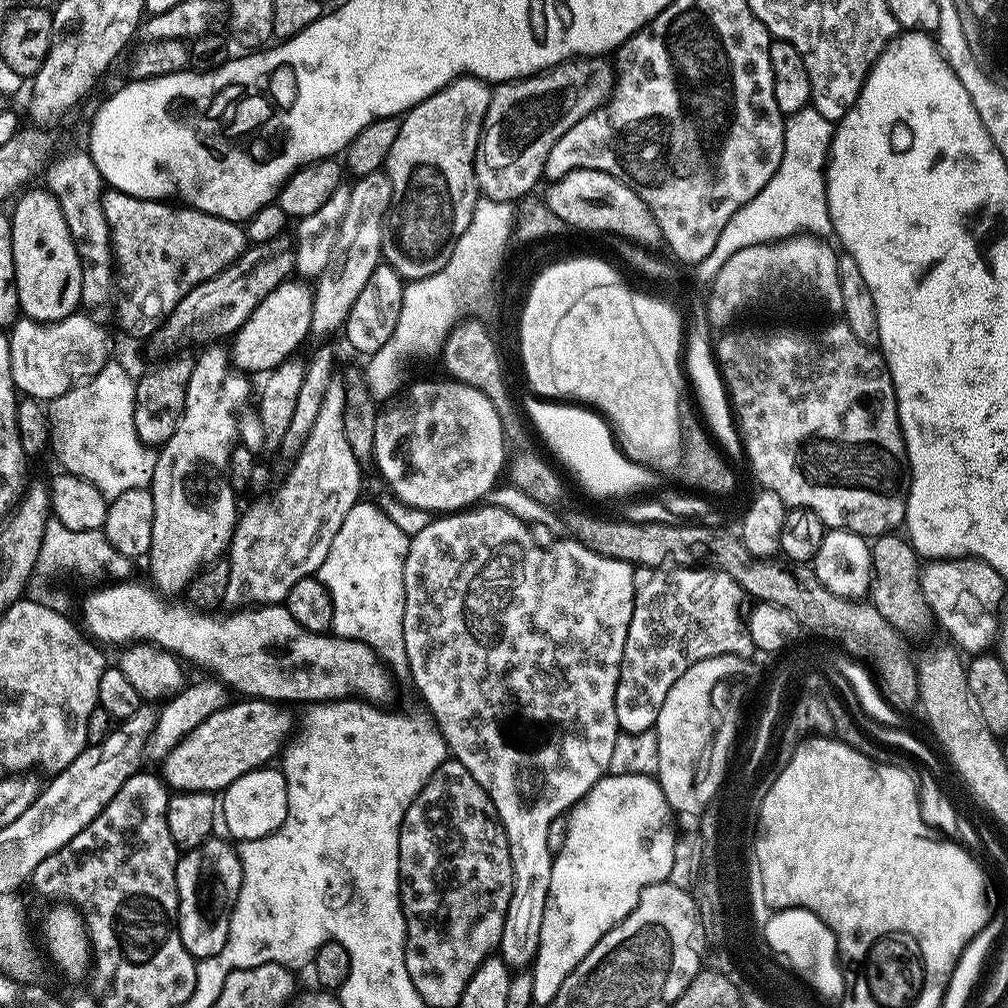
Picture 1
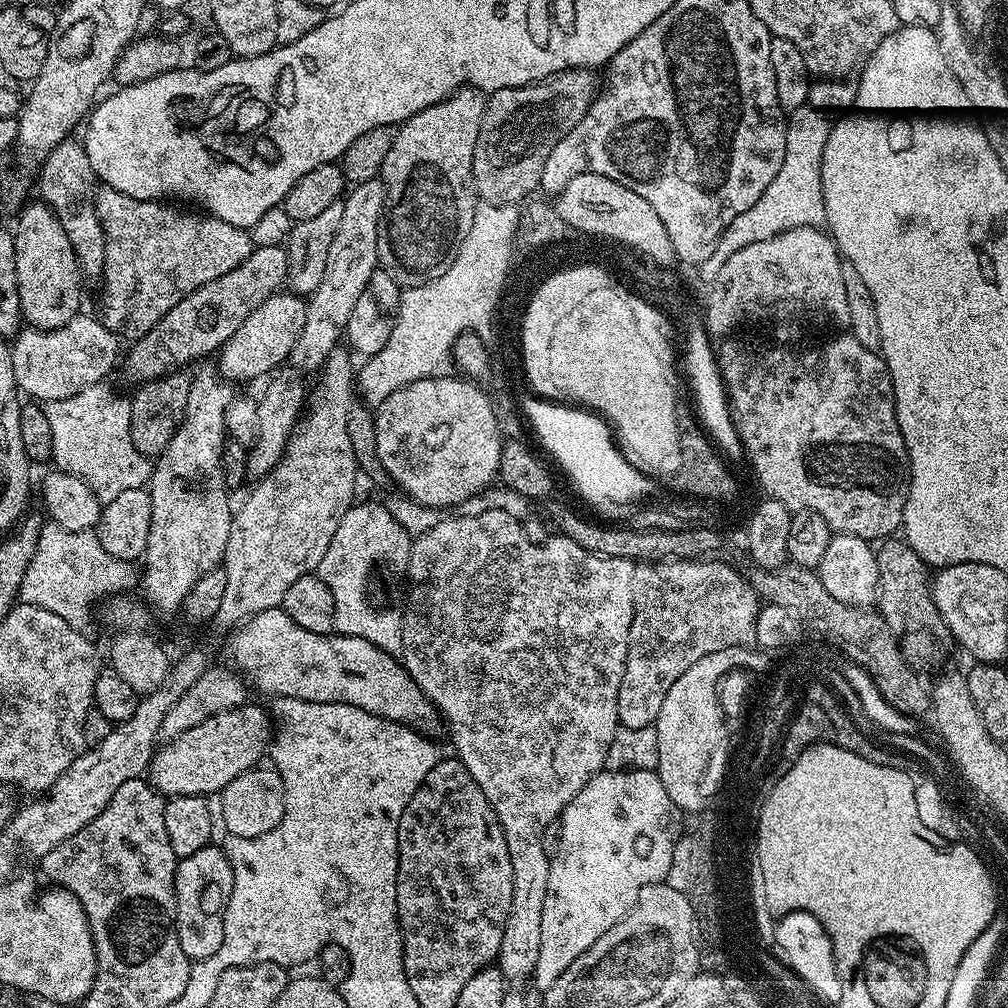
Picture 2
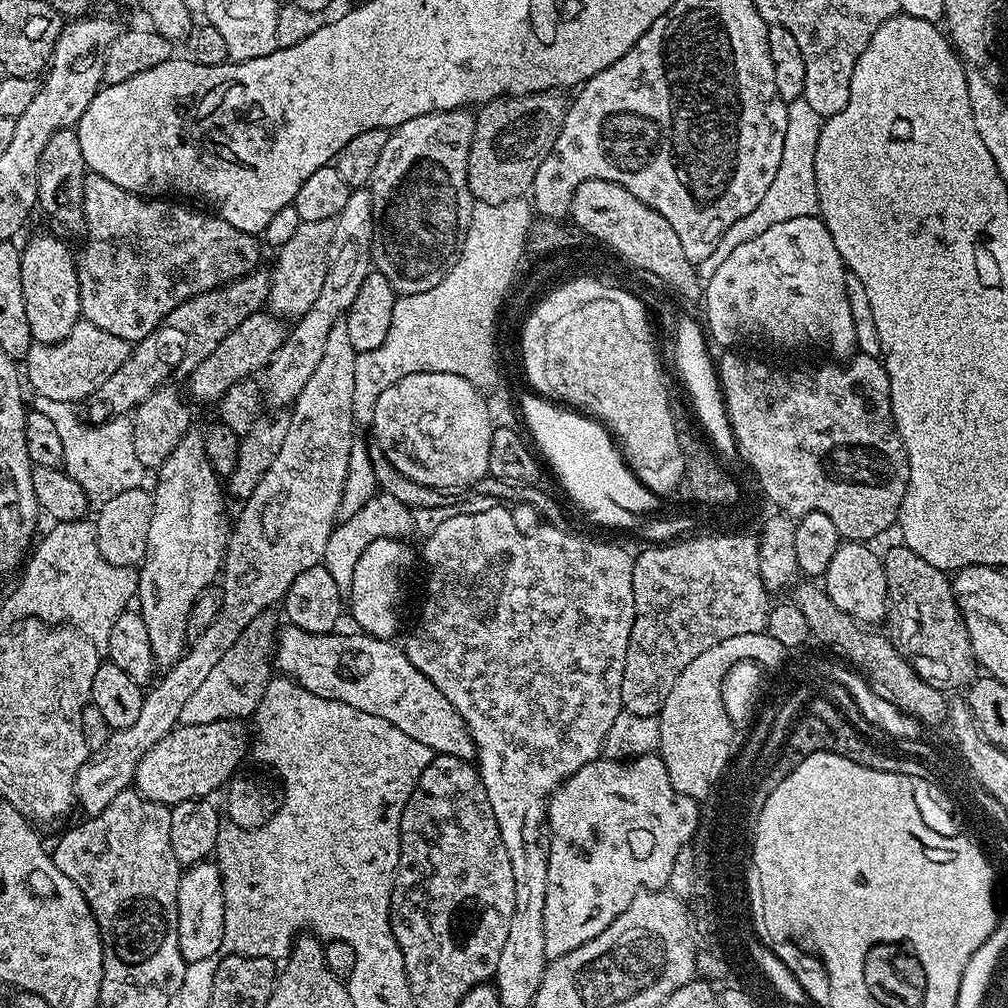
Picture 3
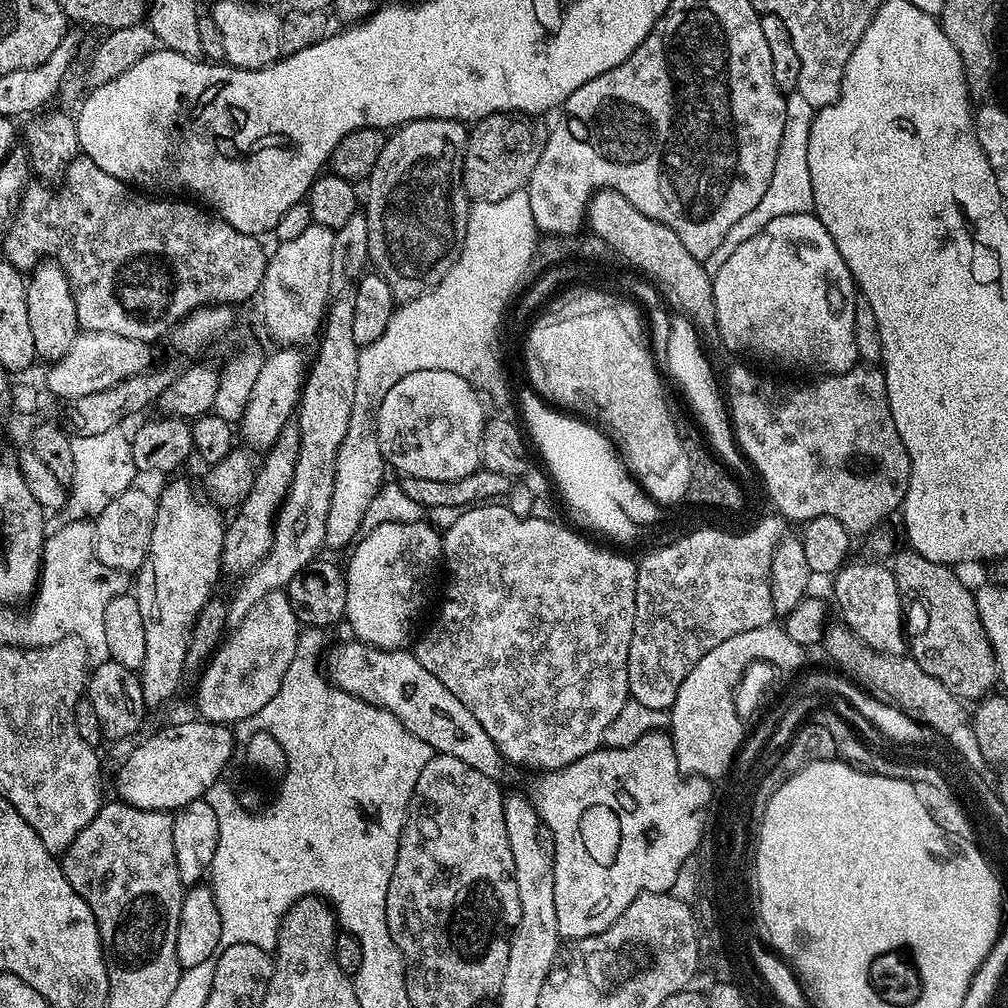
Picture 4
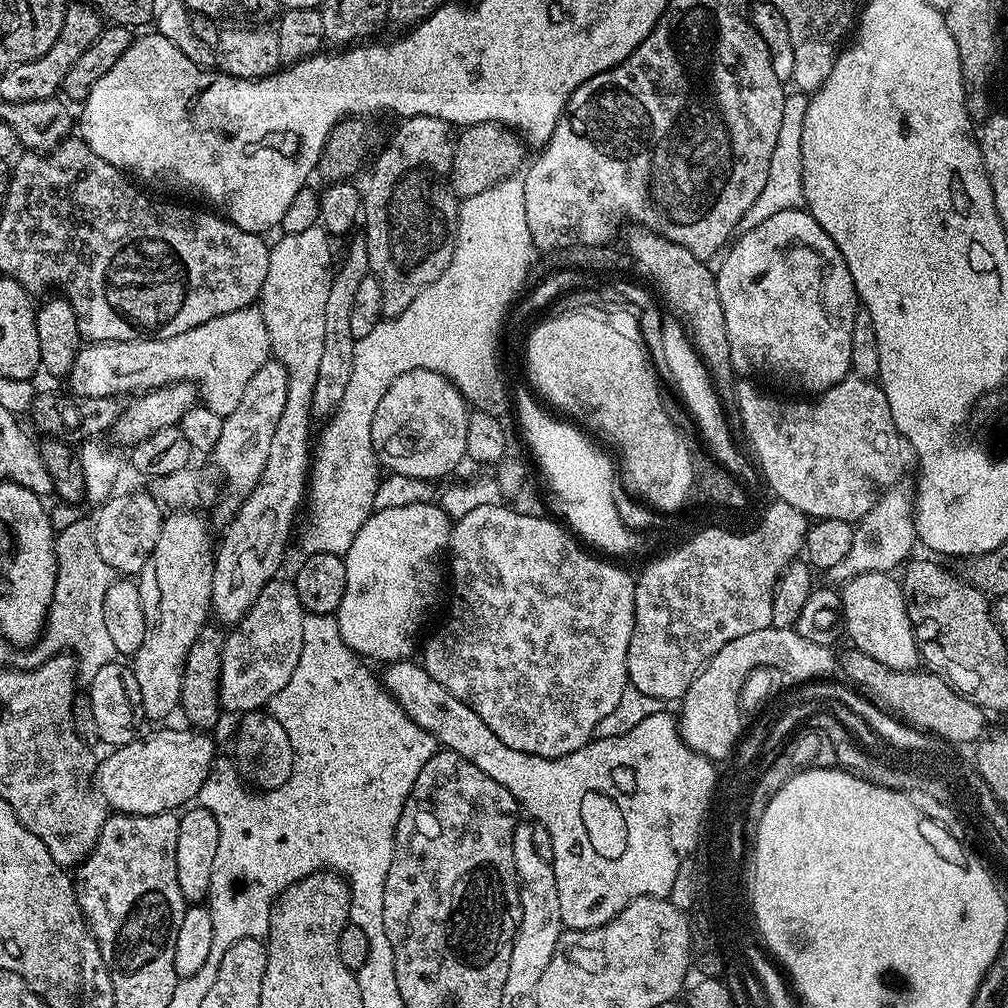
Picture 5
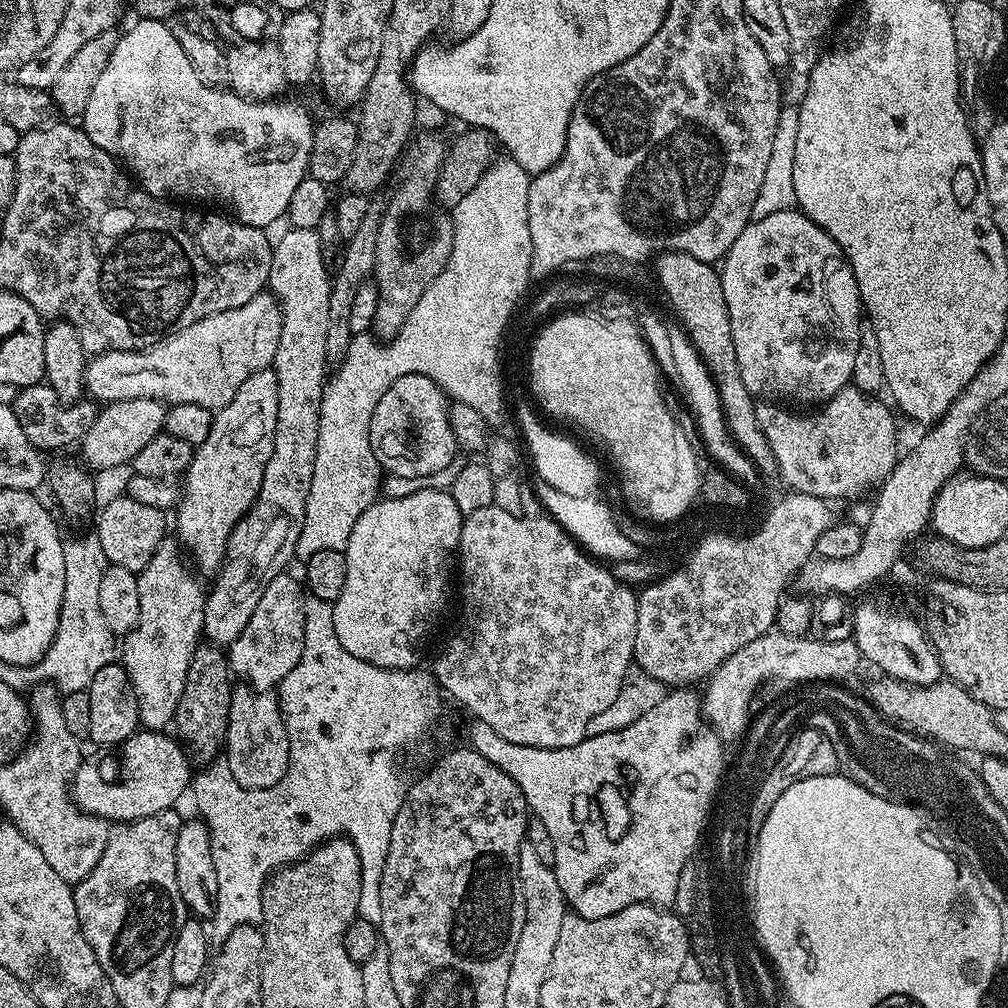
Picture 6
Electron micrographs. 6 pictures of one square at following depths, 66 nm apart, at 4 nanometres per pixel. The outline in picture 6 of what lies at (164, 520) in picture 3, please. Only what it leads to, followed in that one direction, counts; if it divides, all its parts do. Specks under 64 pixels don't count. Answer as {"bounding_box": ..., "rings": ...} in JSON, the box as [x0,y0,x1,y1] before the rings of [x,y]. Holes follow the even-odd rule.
{"bounding_box":[122,538,206,730],"rings":[[[165,538],[160,543],[154,558],[150,558],[148,565],[138,575],[140,617],[132,631],[123,637],[122,663],[126,674],[130,674],[134,694],[138,694],[138,714],[141,725],[148,730],[164,730],[175,721],[178,702],[182,702],[182,690],[186,686],[186,670],[190,670],[192,656],[202,640],[206,588],[196,581],[197,573],[182,555],[181,545],[172,538]]]}

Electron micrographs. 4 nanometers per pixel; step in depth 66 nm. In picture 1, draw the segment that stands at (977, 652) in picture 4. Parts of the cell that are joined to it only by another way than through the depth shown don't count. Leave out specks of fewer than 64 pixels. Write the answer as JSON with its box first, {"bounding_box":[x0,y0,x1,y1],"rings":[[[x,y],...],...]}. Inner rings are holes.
{"bounding_box":[870,534,925,634],"rings":[[[881,534],[871,541],[872,587],[870,603],[897,628],[901,634],[909,634],[920,624],[920,608],[925,607],[924,595],[920,592],[921,561],[912,549],[911,543],[903,535]]]}

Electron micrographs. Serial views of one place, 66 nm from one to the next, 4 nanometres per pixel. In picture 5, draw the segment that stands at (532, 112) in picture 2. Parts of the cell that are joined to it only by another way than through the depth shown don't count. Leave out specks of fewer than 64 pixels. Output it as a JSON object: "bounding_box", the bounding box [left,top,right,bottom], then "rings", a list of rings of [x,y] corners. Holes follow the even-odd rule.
{"bounding_box":[451,124,526,198],"rings":[[[504,124],[467,125],[456,138],[451,178],[453,192],[460,198],[482,194],[482,190],[490,190],[490,186],[502,182],[505,176],[517,175],[526,164],[524,148],[525,141]]]}

